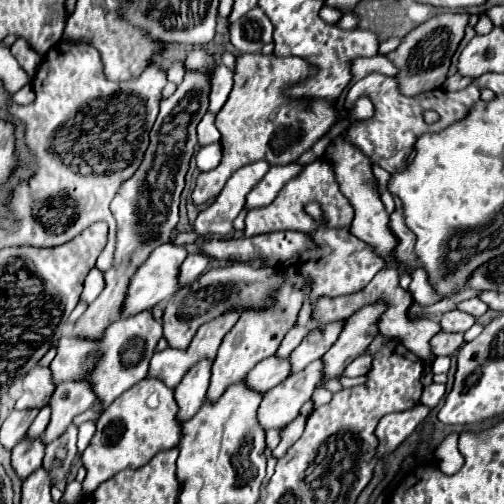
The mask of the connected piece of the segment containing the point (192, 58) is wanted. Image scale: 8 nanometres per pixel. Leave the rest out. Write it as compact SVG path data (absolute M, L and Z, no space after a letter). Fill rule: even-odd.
M194 50L194 52L190 52L190 54L186 56L184 68L186 68L186 70L196 70L196 68L202 68L202 66L206 66L206 64L210 64L210 62L212 62L212 56L210 56L210 54L206 54L206 52L202 52L202 50Z

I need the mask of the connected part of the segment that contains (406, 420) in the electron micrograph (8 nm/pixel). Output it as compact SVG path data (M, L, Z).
M418 404L406 412L394 412L386 414L376 428L376 438L378 438L378 448L376 448L376 458L384 458L386 454L394 452L412 432L414 428L424 422L428 416L430 408L424 408L424 404Z

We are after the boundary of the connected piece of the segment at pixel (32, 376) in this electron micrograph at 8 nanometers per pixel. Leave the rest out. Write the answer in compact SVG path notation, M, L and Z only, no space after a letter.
M36 366L24 378L24 390L16 402L16 408L18 410L44 408L48 404L52 392L54 392L54 386L50 384L50 368Z

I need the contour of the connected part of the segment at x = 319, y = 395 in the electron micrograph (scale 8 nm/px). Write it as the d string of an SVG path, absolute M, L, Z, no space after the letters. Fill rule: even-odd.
M318 387L314 390L311 400L314 408L327 404L332 399L332 393L323 387Z

